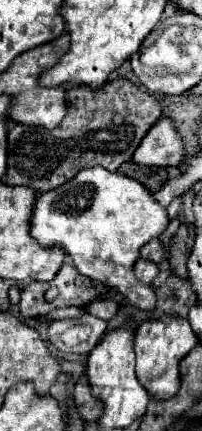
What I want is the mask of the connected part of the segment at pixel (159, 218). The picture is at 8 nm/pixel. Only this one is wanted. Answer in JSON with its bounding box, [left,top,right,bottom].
[30,165,168,311]

